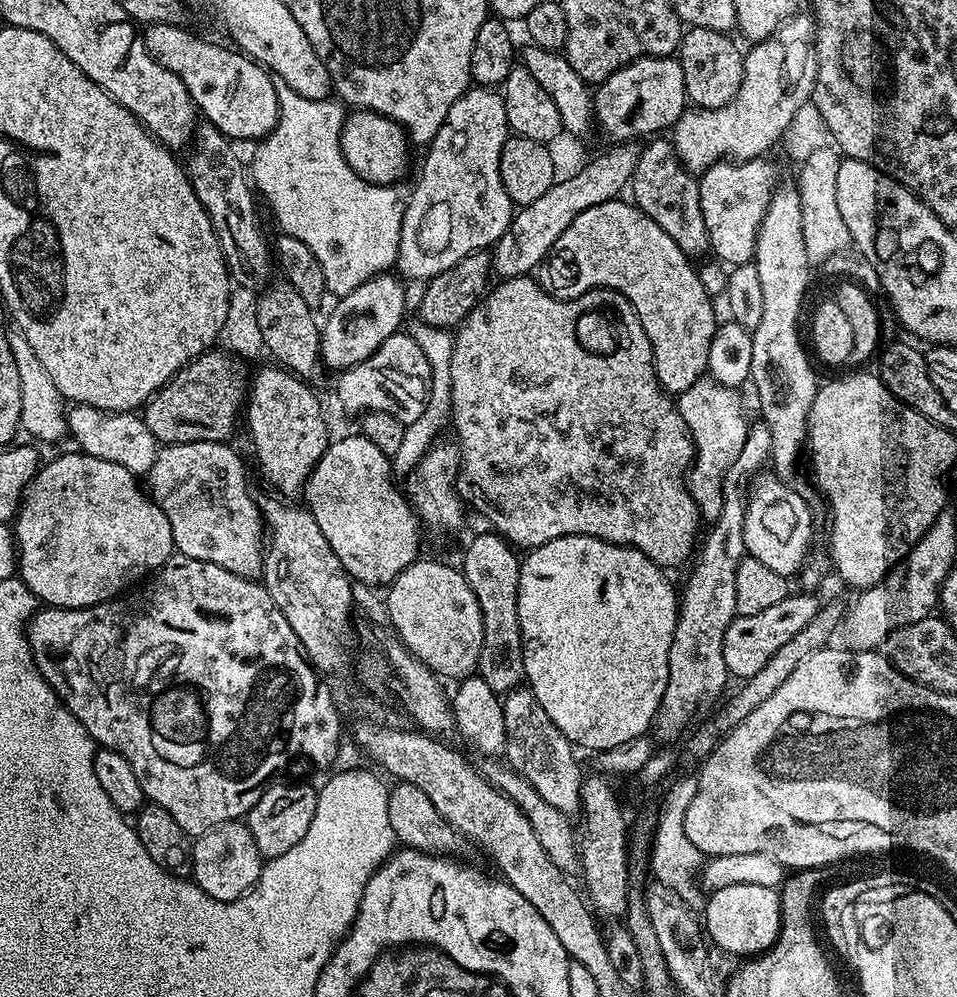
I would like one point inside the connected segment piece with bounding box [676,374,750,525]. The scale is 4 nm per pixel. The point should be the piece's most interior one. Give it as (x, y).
(713, 414)

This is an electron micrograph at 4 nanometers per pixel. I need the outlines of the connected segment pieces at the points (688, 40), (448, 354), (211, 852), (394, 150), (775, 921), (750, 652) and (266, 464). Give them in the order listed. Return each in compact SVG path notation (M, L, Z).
M689 27L681 35L678 59L686 82L688 100L697 108L726 106L738 94L744 73L744 52L725 32Z
M420 318L414 320L412 325L410 325L411 323L407 325L406 331L409 336L414 338L414 342L418 342L422 354L426 354L426 362L430 362L432 381L430 382L430 390L428 391L426 410L422 414L422 418L418 418L418 422L405 427L402 434L402 446L398 446L398 450L390 458L392 471L400 478L407 477L408 473L414 470L414 466L418 466L418 462L425 456L429 448L437 443L438 437L436 435L443 430L444 424L446 428L452 402L450 358L452 357L453 333L447 328L435 328L433 325L428 325Z
M240 820L222 822L192 840L190 876L200 889L210 894L210 898L230 902L245 896L258 882L261 867L262 857L258 846L247 823Z
M352 110L344 117L340 131L342 154L349 166L371 184L395 185L408 172L410 141L404 126L377 112Z
M726 886L726 890L718 890L707 898L708 905L702 911L702 927L707 939L715 947L717 944L721 953L733 958L755 958L767 952L780 937L780 893L777 889L766 886Z
M804 590L797 593L797 596L796 593L789 594L782 598L782 602L777 602L775 606L770 606L759 614L736 615L732 619L726 630L726 638L722 638L722 658L726 658L729 677L740 676L739 679L745 681L757 674L794 634L805 629L806 624L818 614L822 605L821 598Z
M271 366L264 368L250 380L250 391L246 396L246 420L248 432L252 435L252 444L256 447L256 460L264 471L264 476L277 488L275 491L284 498L296 498L304 491L314 466L328 449L330 435L328 424L324 421L324 412L320 409L320 400L311 392L309 385L301 380L295 372L286 368Z

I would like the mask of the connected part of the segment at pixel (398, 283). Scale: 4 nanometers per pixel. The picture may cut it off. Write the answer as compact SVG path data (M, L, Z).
M384 271L362 282L358 290L350 290L350 294L335 301L328 321L323 321L320 330L320 359L325 369L353 368L358 362L370 358L386 338L401 331L406 308L403 286L403 281L395 273Z

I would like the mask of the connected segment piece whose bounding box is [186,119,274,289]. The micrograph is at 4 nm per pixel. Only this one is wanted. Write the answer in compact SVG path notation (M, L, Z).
M201 119L196 125L194 143L187 153L189 156L186 159L186 171L198 202L202 202L214 226L229 277L239 287L241 284L244 288L259 289L269 283L268 271L274 268L274 260L270 255L270 244L264 241L264 232L256 218L256 204L252 201L254 192L250 187L245 165L244 168L240 165L232 148L235 148L233 141L223 136L218 126Z

